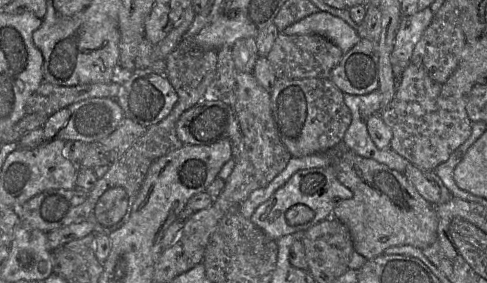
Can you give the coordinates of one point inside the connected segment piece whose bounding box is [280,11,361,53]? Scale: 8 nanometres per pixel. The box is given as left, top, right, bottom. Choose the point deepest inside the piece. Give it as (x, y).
(338, 31)

